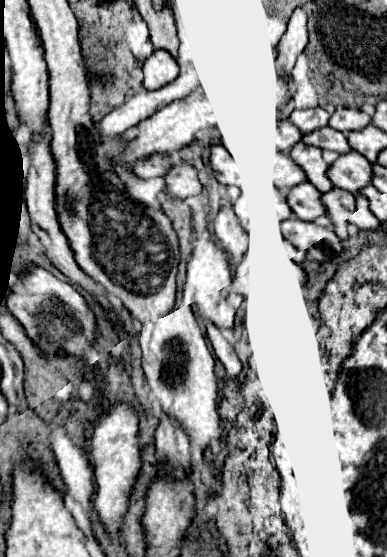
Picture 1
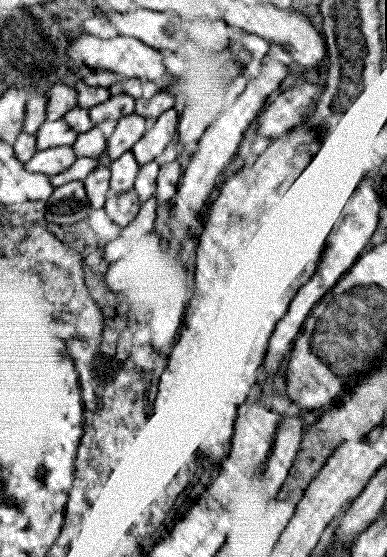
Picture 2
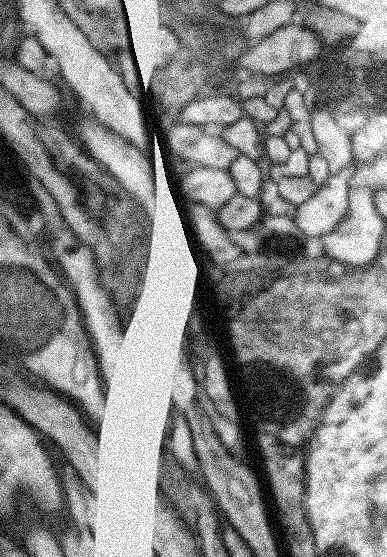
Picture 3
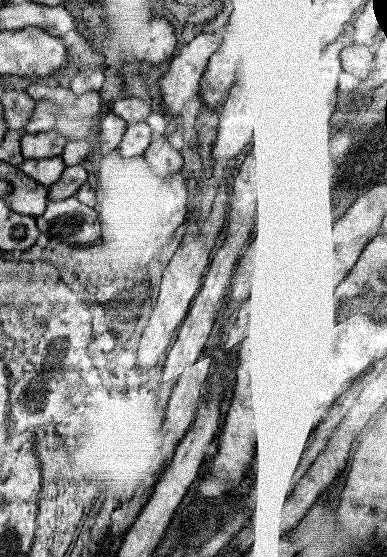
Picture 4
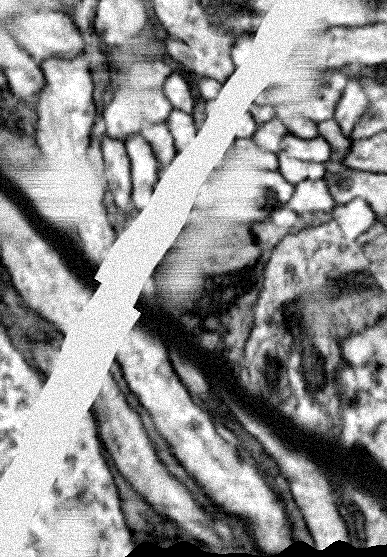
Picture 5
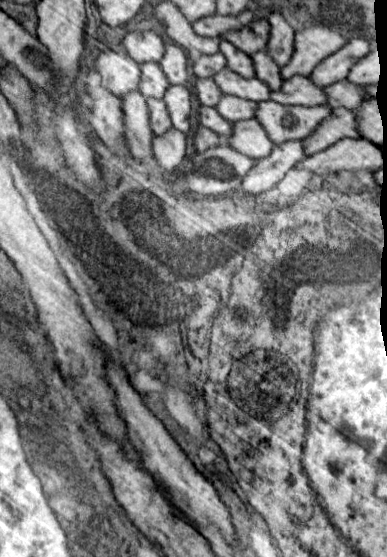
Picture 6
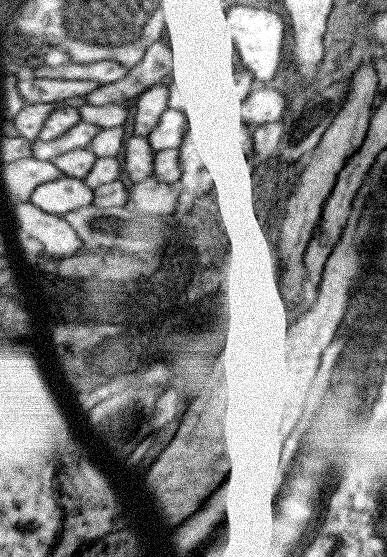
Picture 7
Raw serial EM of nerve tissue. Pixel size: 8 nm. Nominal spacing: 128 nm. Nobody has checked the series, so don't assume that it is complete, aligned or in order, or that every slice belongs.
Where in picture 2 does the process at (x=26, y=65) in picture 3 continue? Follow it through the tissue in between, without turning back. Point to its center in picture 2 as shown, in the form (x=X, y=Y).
(x=283, y=27)

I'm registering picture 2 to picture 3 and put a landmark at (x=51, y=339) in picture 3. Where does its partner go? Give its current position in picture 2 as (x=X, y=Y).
(x=321, y=363)

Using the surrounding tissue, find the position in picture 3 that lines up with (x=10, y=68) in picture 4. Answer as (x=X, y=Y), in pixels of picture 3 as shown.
(x=302, y=57)

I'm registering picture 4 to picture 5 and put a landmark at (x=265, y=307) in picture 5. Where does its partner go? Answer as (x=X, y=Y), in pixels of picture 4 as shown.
(x=72, y=336)

